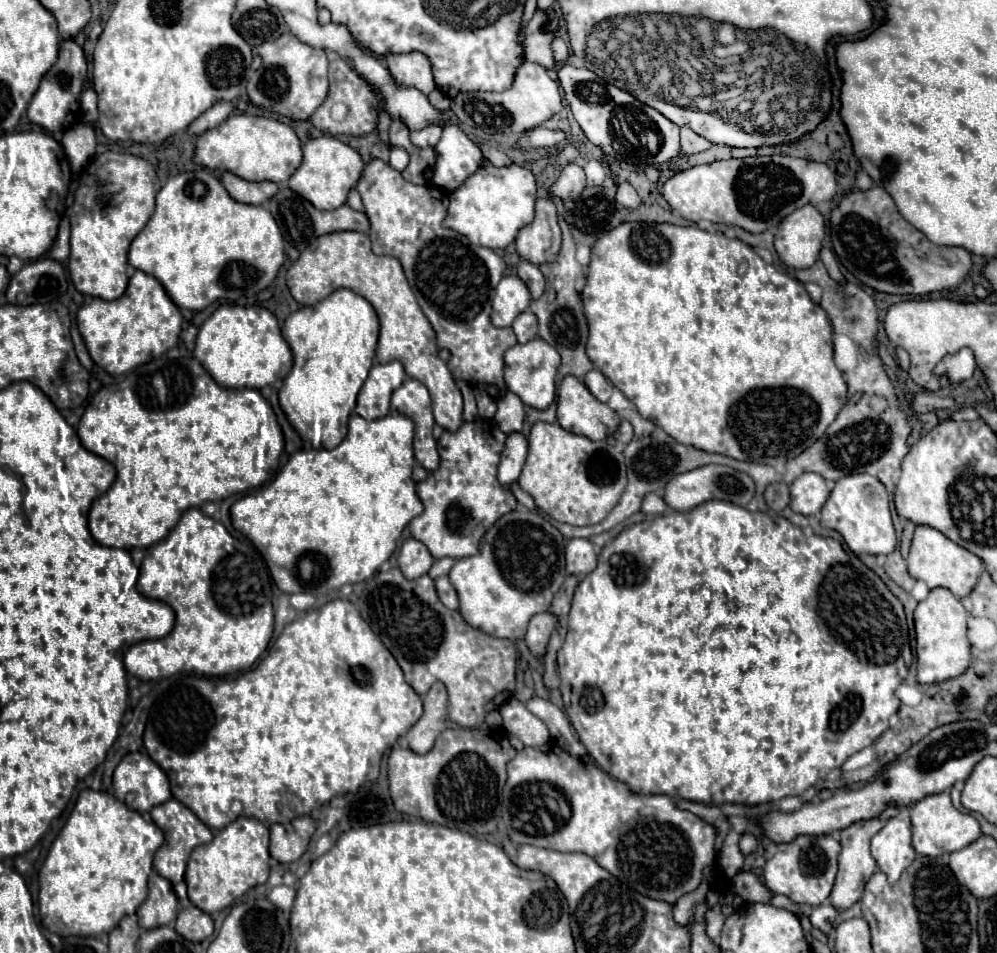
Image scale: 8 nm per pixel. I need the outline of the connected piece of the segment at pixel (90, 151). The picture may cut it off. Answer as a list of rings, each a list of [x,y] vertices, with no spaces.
[[[87,123],[77,125],[69,131],[65,131],[61,145],[65,147],[71,169],[75,173],[79,173],[89,163],[89,159],[95,155],[95,145],[97,145],[95,143],[95,131]]]

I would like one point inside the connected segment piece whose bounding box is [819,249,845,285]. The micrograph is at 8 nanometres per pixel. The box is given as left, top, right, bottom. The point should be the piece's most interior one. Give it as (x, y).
(827, 257)

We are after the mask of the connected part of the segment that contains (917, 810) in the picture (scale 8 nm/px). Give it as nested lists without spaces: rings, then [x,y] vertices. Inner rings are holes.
[[[949,793],[927,795],[919,803],[911,807],[911,833],[913,833],[913,849],[919,855],[937,857],[943,853],[953,853],[981,837],[979,821],[971,813],[961,813],[953,807]]]

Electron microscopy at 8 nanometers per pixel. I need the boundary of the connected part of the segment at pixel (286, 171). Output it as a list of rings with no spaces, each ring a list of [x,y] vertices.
[[[235,113],[215,129],[205,131],[195,143],[195,165],[217,171],[229,171],[245,181],[275,181],[285,183],[301,163],[301,143],[293,127],[263,115]]]

